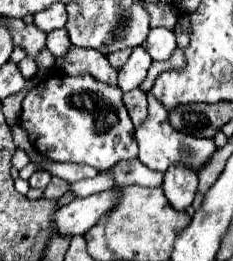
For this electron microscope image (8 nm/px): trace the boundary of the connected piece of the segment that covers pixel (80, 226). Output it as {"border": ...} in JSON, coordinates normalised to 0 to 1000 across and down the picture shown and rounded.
{"border":[[[455,728],[421,736],[369,759],[318,759],[300,782],[249,797],[232,812],[232,866],[258,904],[335,904],[361,897],[386,866],[438,835],[489,782],[506,774],[506,736],[498,728]]]}

